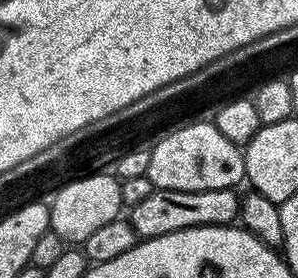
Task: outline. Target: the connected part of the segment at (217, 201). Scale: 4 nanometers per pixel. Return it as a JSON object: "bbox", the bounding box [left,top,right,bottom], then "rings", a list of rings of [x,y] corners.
{"bbox":[130,188,241,241],"rings":[[[153,188],[142,203],[131,206],[130,220],[137,238],[149,241],[174,231],[186,231],[207,225],[230,225],[240,216],[241,194],[236,189],[218,191],[170,191]]]}

